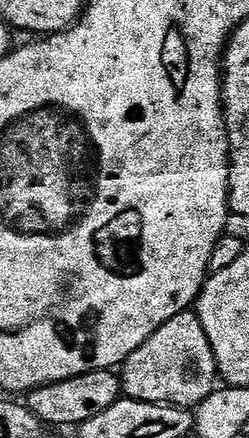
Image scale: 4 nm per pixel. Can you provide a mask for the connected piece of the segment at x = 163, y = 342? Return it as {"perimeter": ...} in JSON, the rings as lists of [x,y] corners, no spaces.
{"perimeter":[[[196,310],[171,317],[120,368],[121,390],[128,398],[144,403],[170,403],[173,407],[196,408],[219,383],[215,353]]]}

